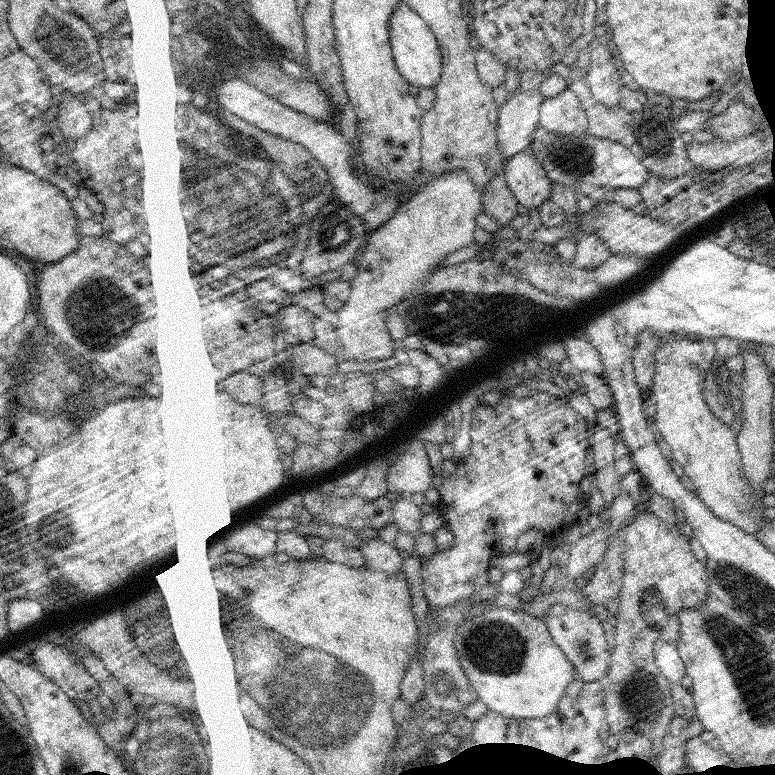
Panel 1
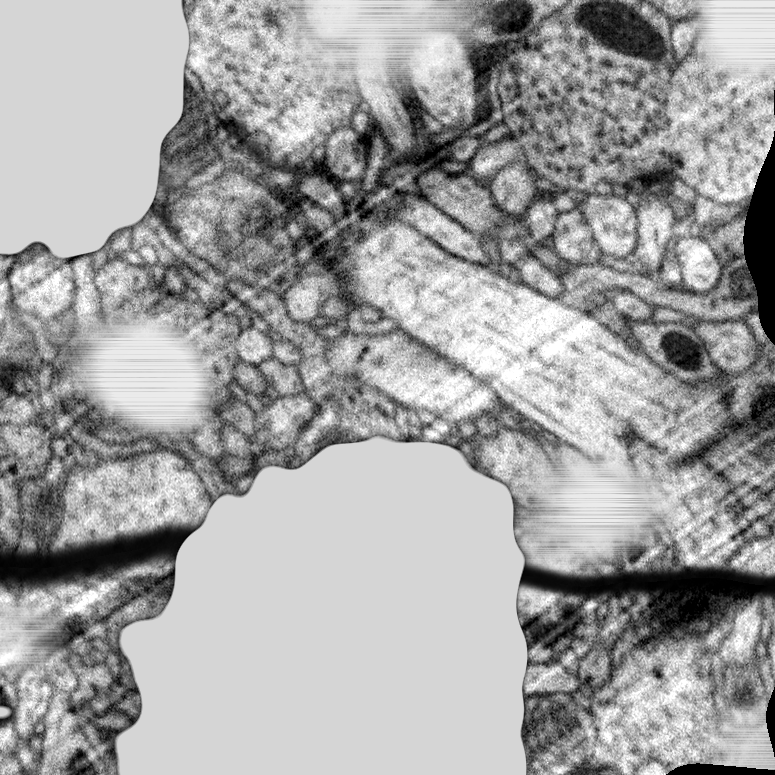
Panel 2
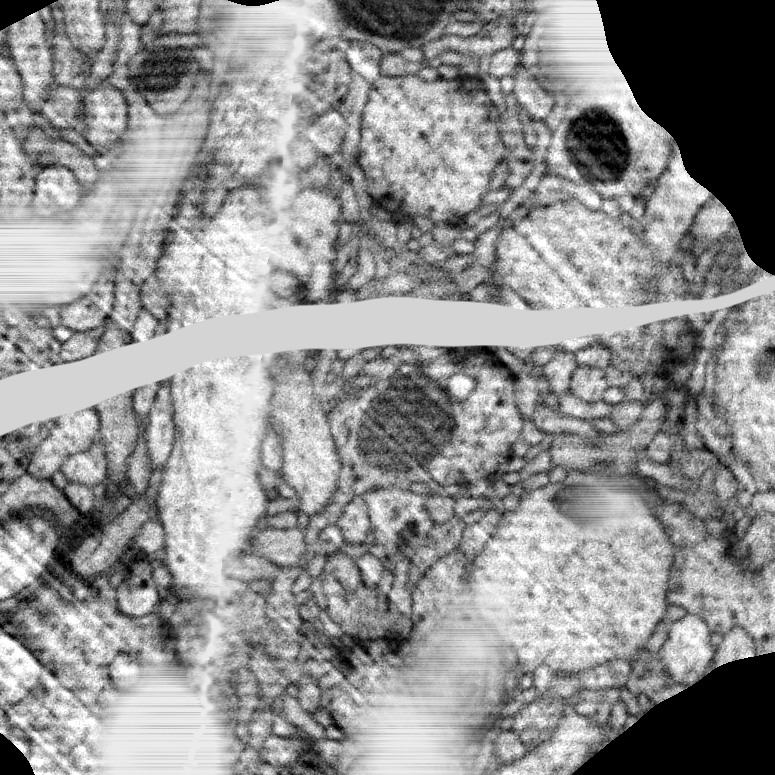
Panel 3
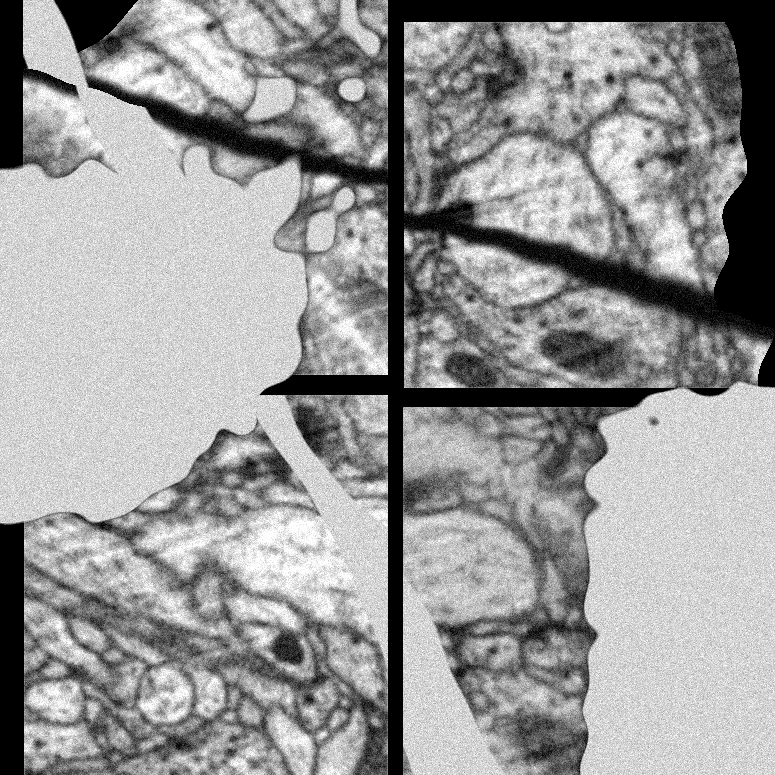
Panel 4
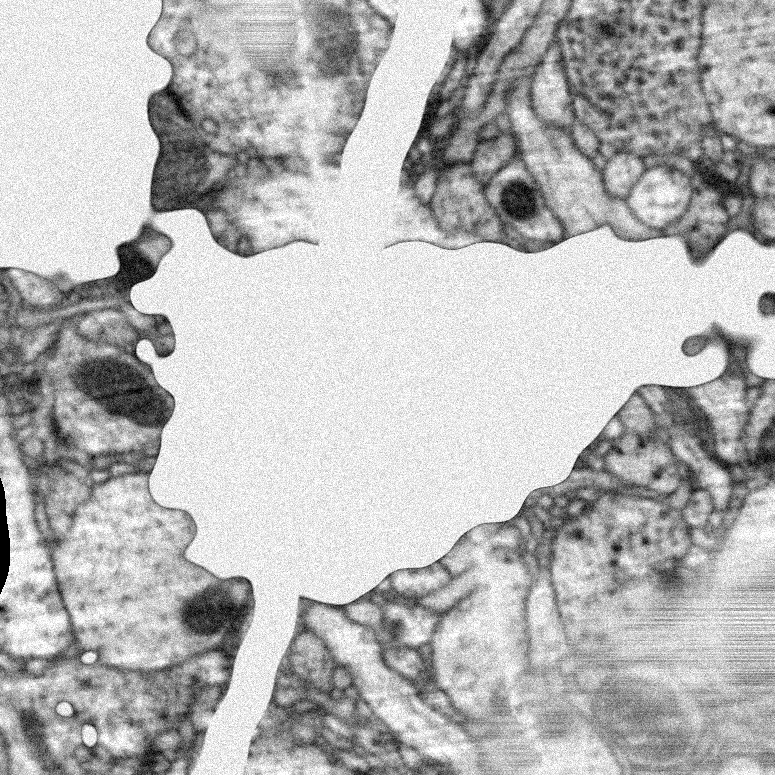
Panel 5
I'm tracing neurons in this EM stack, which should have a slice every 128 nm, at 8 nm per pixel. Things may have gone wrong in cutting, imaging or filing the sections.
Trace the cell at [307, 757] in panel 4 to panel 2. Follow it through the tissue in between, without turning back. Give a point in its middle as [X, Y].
[513, 190]

